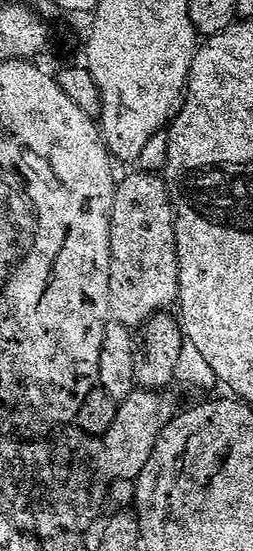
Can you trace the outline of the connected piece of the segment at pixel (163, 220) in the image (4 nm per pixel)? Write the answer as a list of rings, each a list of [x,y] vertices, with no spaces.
[[[137,173],[115,185],[110,213],[110,312],[117,321],[131,328],[141,327],[154,314],[173,307],[178,300],[178,252],[170,192],[157,173]]]

